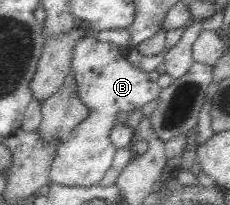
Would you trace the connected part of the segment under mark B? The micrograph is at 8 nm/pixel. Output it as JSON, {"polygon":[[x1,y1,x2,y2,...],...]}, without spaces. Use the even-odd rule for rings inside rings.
{"polygon":[[83,32,83,35,73,44,73,54,71,54,71,68,69,73,73,73,75,83,77,83,77,95,79,99,87,105,89,114,87,118,80,122,69,134,67,140,56,148,55,158,49,172,50,182,69,187,90,187,95,186,107,171,111,168,113,156,118,149,111,140,112,128,118,123,117,115,132,113,135,109,141,109,147,103,158,100,161,87,157,81,149,79,149,72,145,72,138,65,129,61,127,53,121,52,120,48,108,42,101,42,91,36,90,32]]}

